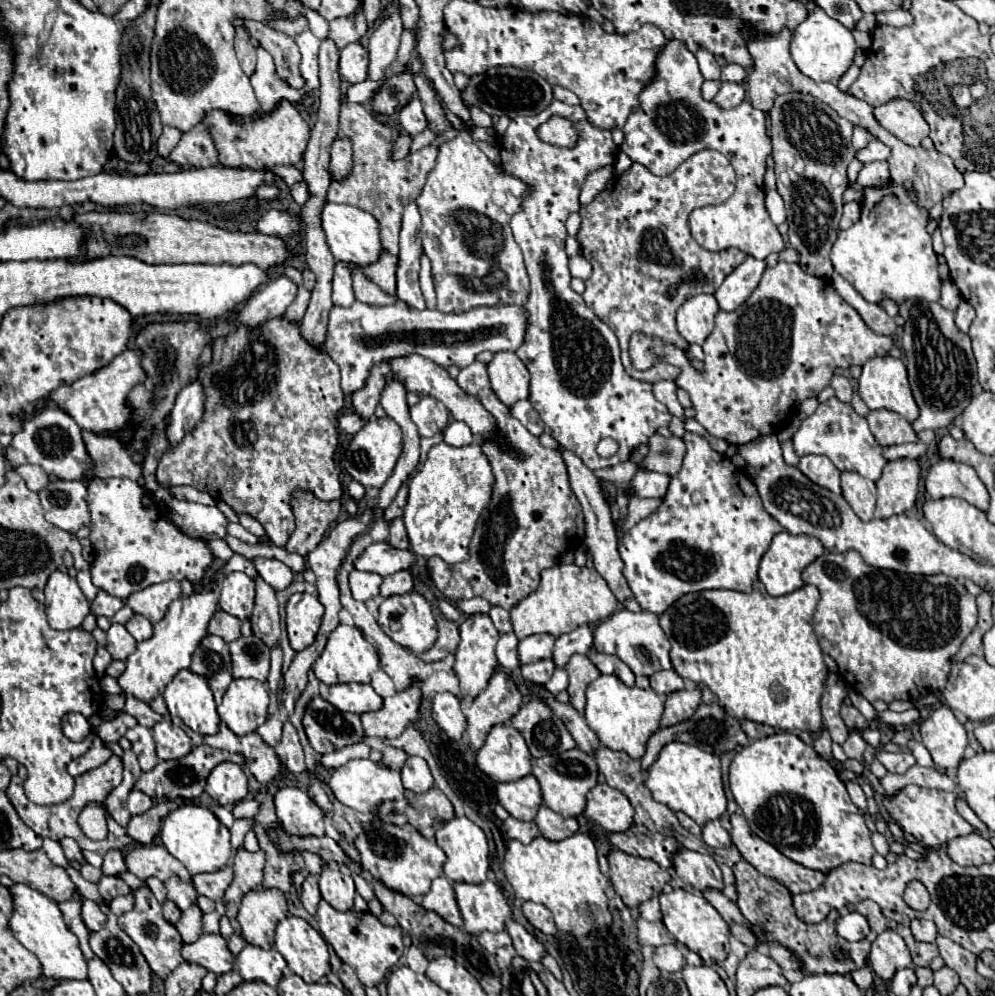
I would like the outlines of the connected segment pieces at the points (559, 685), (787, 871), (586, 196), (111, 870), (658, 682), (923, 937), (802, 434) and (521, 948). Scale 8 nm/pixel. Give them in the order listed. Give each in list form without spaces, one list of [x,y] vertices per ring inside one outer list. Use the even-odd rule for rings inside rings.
[[[555,669],[553,677],[549,679],[549,683],[545,685],[547,691],[551,691],[553,695],[557,695],[559,691],[565,691],[569,685],[569,677],[567,677],[567,671],[565,669]]]
[[[733,813],[733,815],[731,815],[731,825],[733,825],[733,829],[731,829],[731,841],[733,841],[733,845],[739,849],[739,853],[743,855],[743,859],[749,861],[761,875],[771,877],[771,879],[783,883],[793,895],[797,895],[797,893],[807,893],[807,891],[815,891],[815,889],[819,889],[819,887],[823,885],[823,881],[825,881],[825,875],[823,875],[823,873],[817,873],[817,871],[813,871],[813,869],[805,869],[803,865],[797,865],[795,861],[789,861],[789,859],[787,859],[783,853],[779,853],[773,845],[769,845],[767,841],[759,839],[757,835],[753,835],[751,829],[747,827],[747,821],[745,821],[743,815]]]
[[[605,165],[605,167],[595,169],[595,171],[591,171],[587,175],[587,179],[585,179],[583,187],[581,187],[581,203],[583,205],[589,203],[589,201],[593,201],[593,197],[597,193],[601,193],[601,189],[605,189],[609,177],[613,177],[613,171],[615,171],[613,165]]]
[[[111,849],[105,853],[103,857],[103,873],[105,875],[119,875],[119,873],[125,873],[127,871],[127,865],[125,865],[125,857],[119,849]]]
[[[673,669],[655,673],[649,679],[651,679],[651,689],[655,693],[661,693],[661,695],[669,695],[669,693],[675,693],[675,691],[683,689],[683,679]]]
[[[913,919],[911,921],[911,933],[917,941],[927,941],[933,943],[937,937],[937,927],[933,925],[933,921],[927,919]]]
[[[837,397],[821,403],[813,415],[801,421],[799,429],[793,435],[793,449],[799,457],[811,453],[825,455],[839,471],[857,471],[869,481],[877,481],[881,477],[883,465],[887,463],[887,459],[883,457],[883,447],[869,431],[865,417],[857,417],[853,407],[849,403],[841,403]]]
[[[513,919],[507,921],[507,933],[511,935],[515,949],[517,949],[517,953],[523,959],[527,959],[527,961],[541,961],[541,957],[547,953],[545,945],[541,945],[531,933],[527,933],[527,929],[523,925],[519,925]]]

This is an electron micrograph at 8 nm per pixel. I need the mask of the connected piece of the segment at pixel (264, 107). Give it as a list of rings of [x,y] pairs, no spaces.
[[[257,47],[257,71],[251,77],[251,85],[259,99],[261,113],[275,111],[281,101],[291,101],[293,105],[297,105],[297,101],[305,95],[303,89],[291,89],[289,85],[281,85],[281,79],[275,73],[273,57],[269,57],[269,53],[265,53],[261,47]]]

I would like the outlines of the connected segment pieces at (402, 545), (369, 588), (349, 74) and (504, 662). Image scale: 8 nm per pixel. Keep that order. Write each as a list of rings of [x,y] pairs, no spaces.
[[[403,519],[391,521],[391,533],[389,533],[389,545],[395,549],[409,549],[409,537],[403,525]]]
[[[351,571],[349,573],[349,587],[357,601],[367,601],[371,597],[377,597],[381,581],[383,581],[383,577],[377,573],[369,573],[369,571]]]
[[[357,43],[357,45],[347,45],[345,49],[339,51],[339,75],[347,83],[361,83],[367,79],[367,63],[369,63],[369,53],[367,49]]]
[[[513,633],[501,635],[501,639],[497,643],[497,659],[503,669],[517,669],[521,665],[519,653],[517,653],[517,643],[519,643],[519,639]]]

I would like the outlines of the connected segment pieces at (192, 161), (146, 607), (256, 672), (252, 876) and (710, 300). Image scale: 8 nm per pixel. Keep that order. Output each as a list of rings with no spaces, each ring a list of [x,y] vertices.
[[[201,121],[195,125],[189,133],[181,135],[181,141],[177,147],[169,153],[169,161],[177,163],[183,169],[199,169],[199,167],[215,167],[219,157],[217,157],[215,143],[211,139],[211,133],[207,125]]]
[[[163,581],[129,595],[127,605],[135,613],[147,617],[151,623],[157,623],[167,613],[169,603],[175,601],[177,597],[181,597],[181,585],[177,581]]]
[[[255,635],[239,637],[231,643],[231,659],[233,659],[233,677],[251,677],[261,683],[267,681],[269,675],[269,647]]]
[[[237,851],[233,857],[233,883],[223,895],[223,903],[227,909],[229,921],[235,921],[239,903],[247,891],[253,891],[261,887],[263,881],[263,865],[265,865],[265,855],[261,851],[249,853],[249,851]]]
[[[695,295],[687,299],[677,311],[677,329],[689,341],[703,345],[707,335],[713,331],[713,319],[719,305],[713,295]]]

